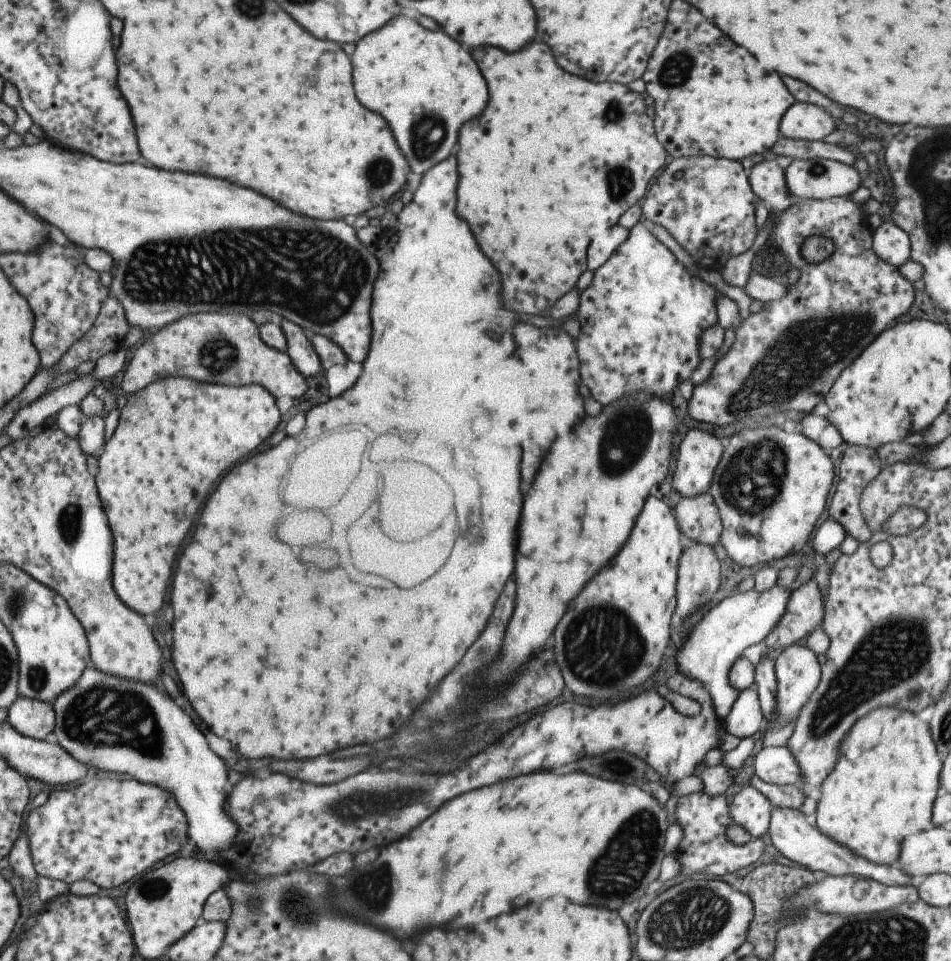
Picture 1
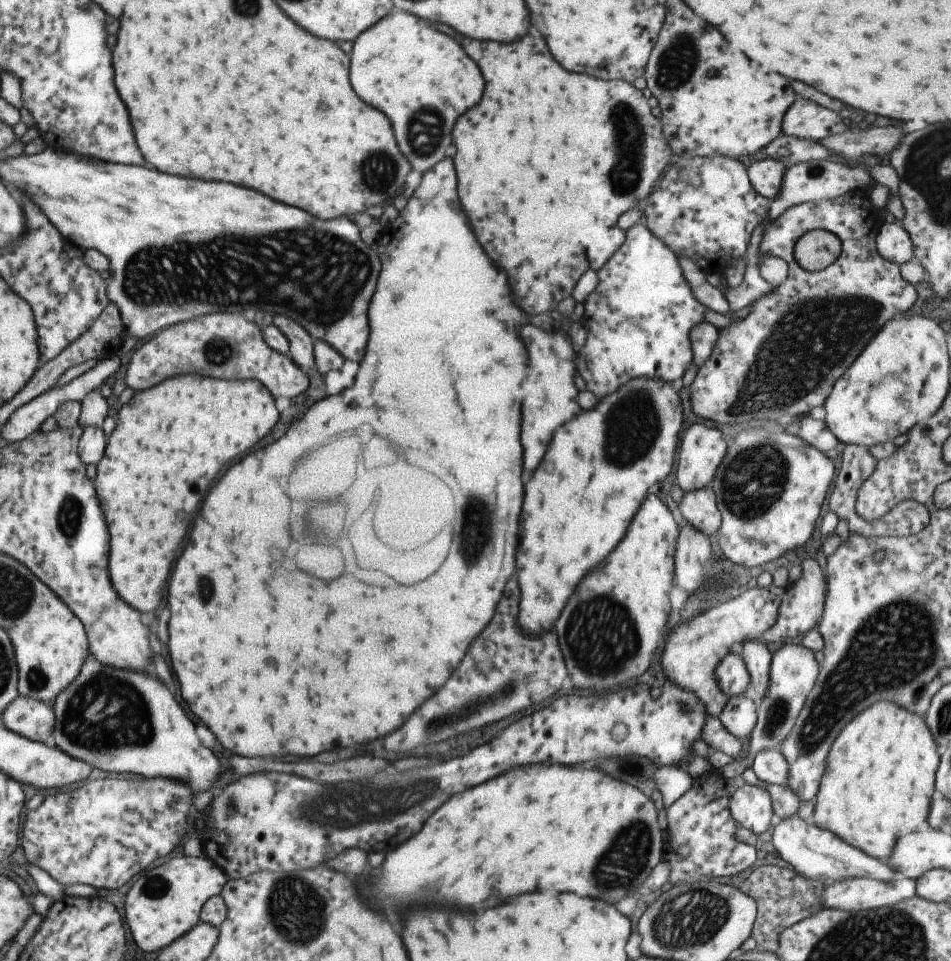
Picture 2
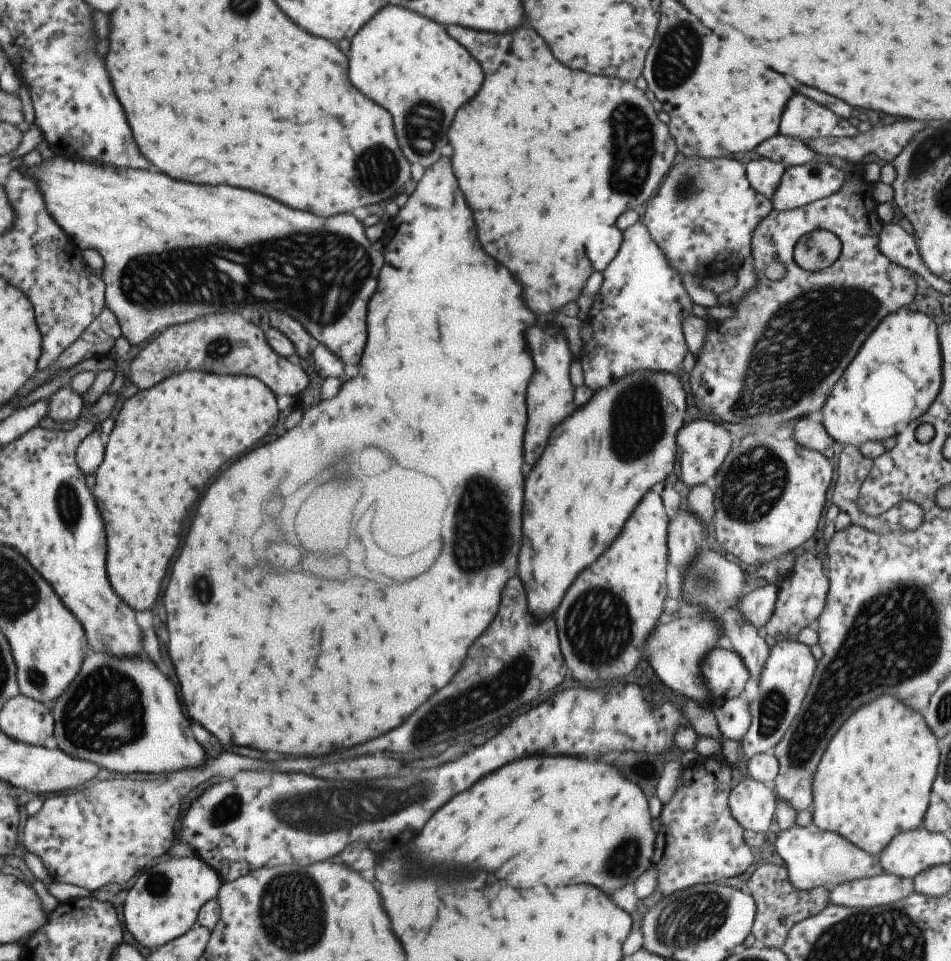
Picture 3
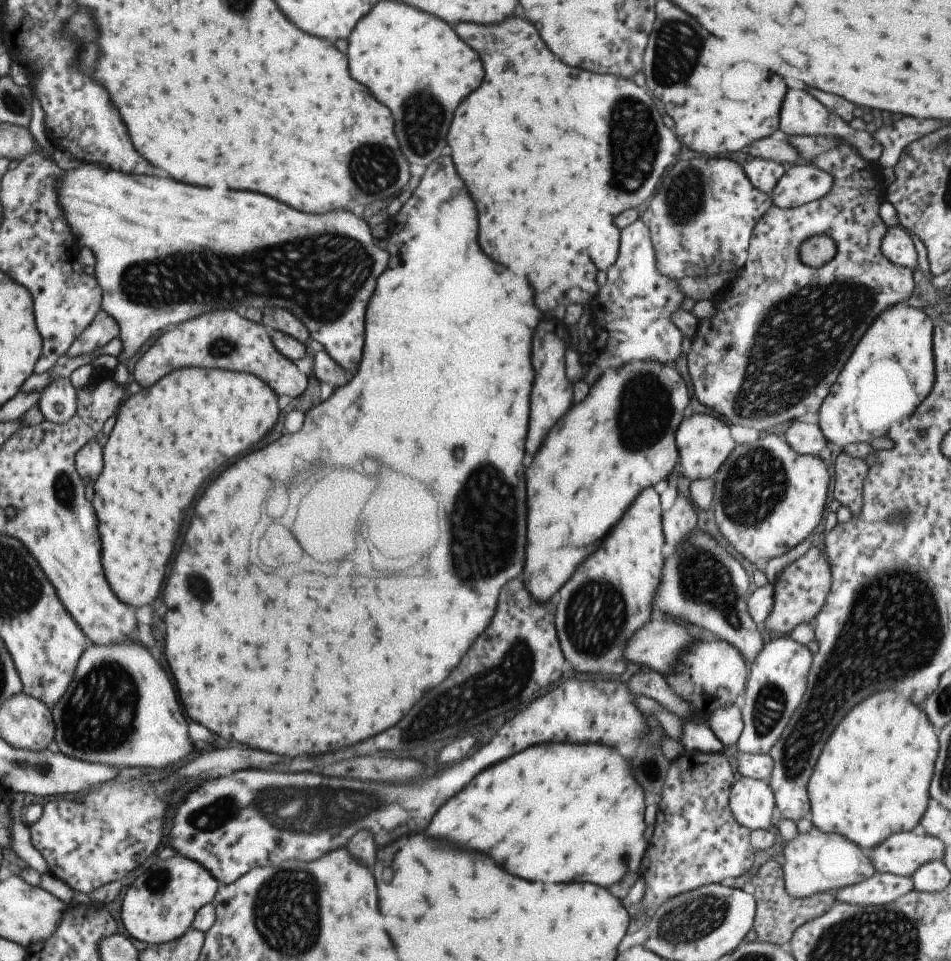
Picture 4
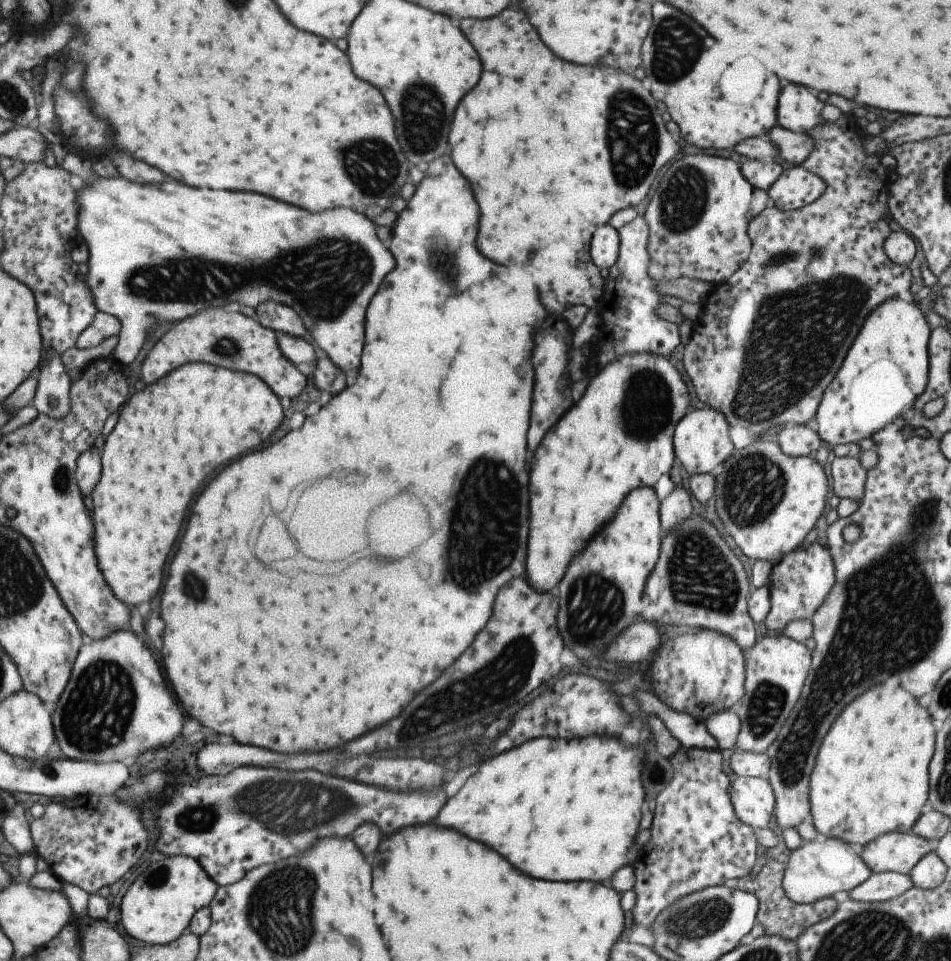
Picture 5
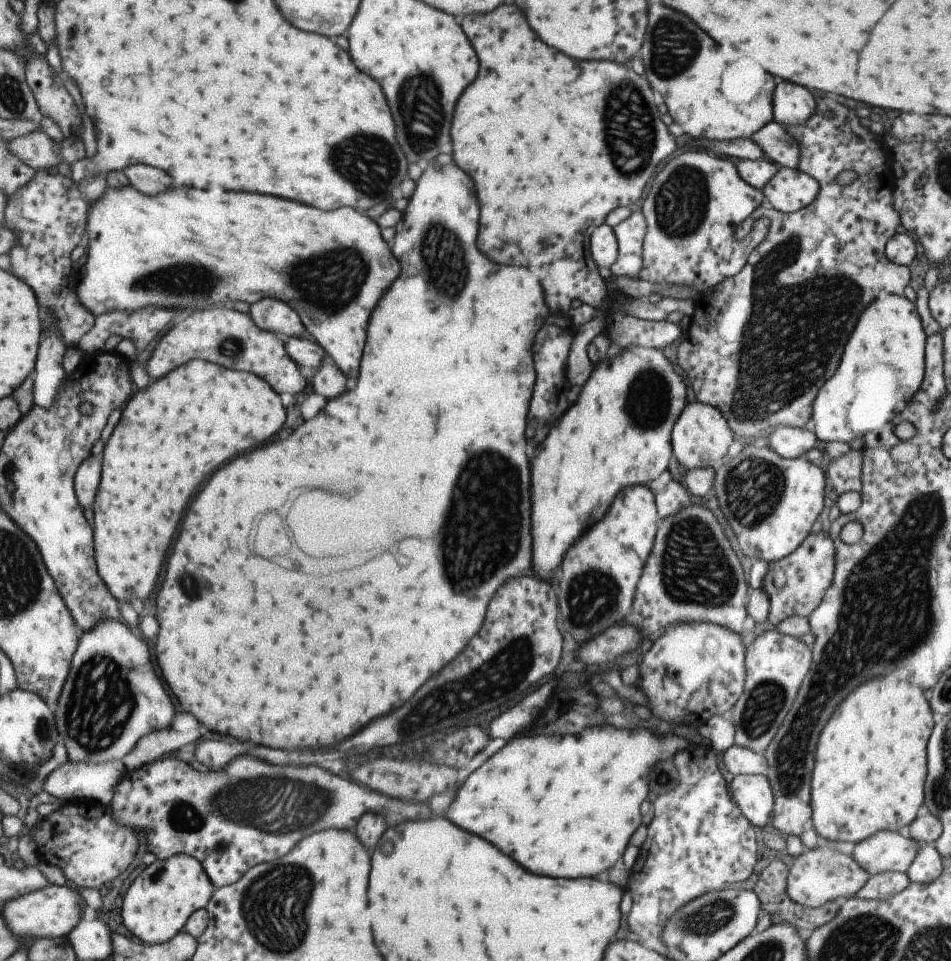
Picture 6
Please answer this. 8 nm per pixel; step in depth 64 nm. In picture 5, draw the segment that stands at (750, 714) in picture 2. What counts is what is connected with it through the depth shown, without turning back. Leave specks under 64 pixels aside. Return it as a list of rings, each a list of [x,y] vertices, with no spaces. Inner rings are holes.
[[[733,710],[705,714],[703,724],[705,724],[705,730],[715,738],[719,752],[723,748],[733,748],[735,746],[741,722],[739,722],[739,718],[737,718],[737,714]]]

